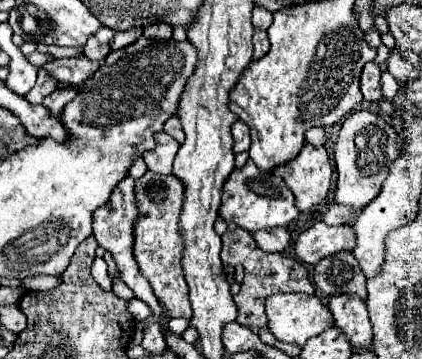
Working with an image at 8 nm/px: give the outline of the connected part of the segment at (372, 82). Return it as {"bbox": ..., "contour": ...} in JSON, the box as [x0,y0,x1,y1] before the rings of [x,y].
{"bbox":[360,62,382,102],"contour":[[[370,62],[364,66],[362,70],[362,78],[360,78],[360,92],[364,96],[366,102],[378,102],[382,98],[382,90],[380,90],[380,68]]]}

